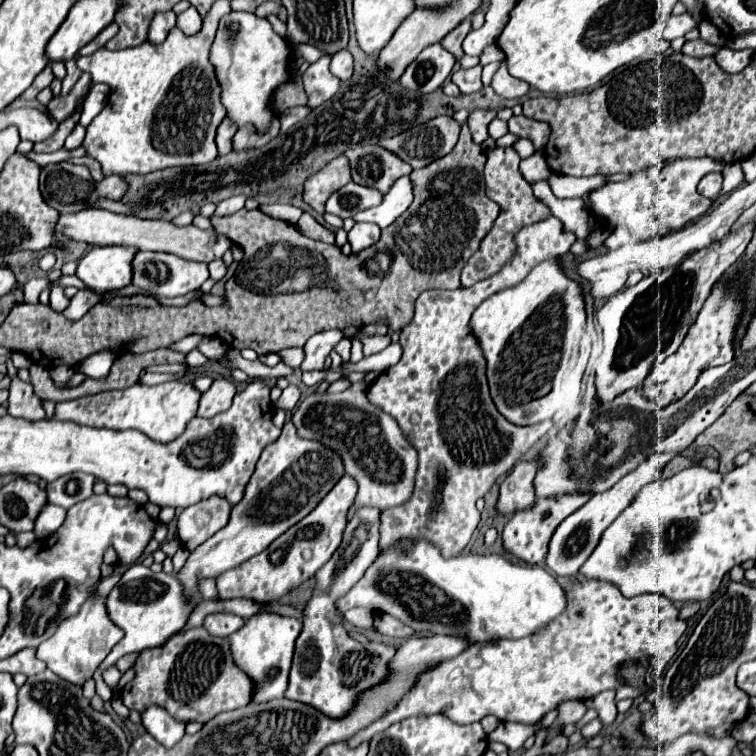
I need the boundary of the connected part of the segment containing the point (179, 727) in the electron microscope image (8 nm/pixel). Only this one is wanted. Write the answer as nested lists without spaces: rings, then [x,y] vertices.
[[[148,707],[148,711],[142,713],[142,723],[148,729],[148,733],[156,737],[156,741],[162,743],[166,749],[174,747],[186,733],[186,723],[172,719],[160,707]]]

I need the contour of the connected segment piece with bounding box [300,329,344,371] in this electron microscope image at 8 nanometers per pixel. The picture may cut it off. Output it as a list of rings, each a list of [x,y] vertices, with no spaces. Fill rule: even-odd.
[[[328,329],[322,333],[312,335],[306,345],[304,345],[304,361],[300,365],[302,371],[310,371],[310,369],[324,369],[324,361],[328,357],[328,353],[344,339],[340,329]]]

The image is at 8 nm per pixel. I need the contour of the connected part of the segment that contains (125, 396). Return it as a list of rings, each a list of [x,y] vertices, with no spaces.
[[[170,381],[154,387],[146,385],[132,385],[122,391],[100,391],[96,395],[72,399],[72,401],[60,401],[56,403],[54,419],[58,421],[74,421],[80,425],[90,427],[106,427],[106,429],[138,429],[146,433],[156,443],[172,443],[178,439],[188,423],[196,417],[198,401],[202,393],[186,381]]]

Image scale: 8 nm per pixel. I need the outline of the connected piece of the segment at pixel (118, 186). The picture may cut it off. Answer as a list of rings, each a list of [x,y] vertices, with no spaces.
[[[114,175],[104,177],[104,181],[96,183],[96,187],[94,187],[94,197],[96,199],[104,197],[104,199],[118,201],[120,195],[124,195],[124,181],[122,181],[122,177],[114,177]]]

